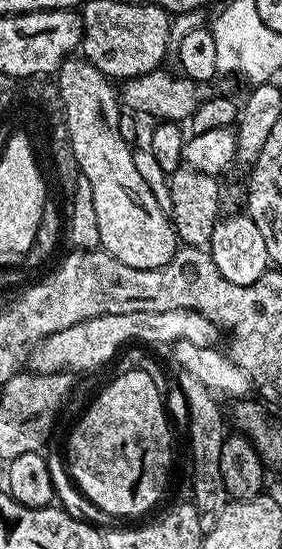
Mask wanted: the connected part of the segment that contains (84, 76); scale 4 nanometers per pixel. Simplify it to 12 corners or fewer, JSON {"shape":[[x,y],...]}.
{"shape":[[83,56],[55,75],[100,246],[130,268],[178,249],[122,140],[122,102]]}

